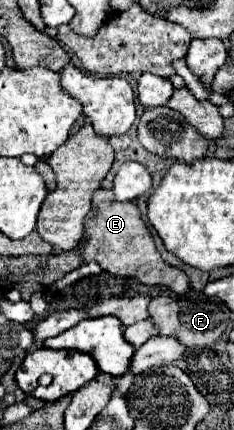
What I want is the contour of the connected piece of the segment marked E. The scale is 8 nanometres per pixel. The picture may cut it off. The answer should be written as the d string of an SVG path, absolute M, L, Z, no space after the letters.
M97 190L91 200L91 212L85 218L83 228L83 264L97 262L103 270L117 274L117 276L135 276L139 282L149 286L167 286L175 294L185 294L189 288L189 278L183 270L169 266L163 262L161 254L157 252L151 234L141 220L141 212L133 202L117 202L111 196L111 190Z

